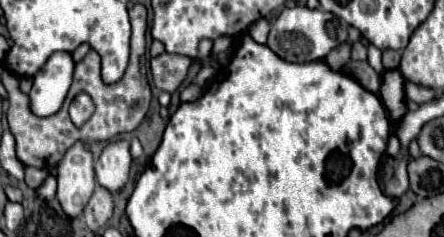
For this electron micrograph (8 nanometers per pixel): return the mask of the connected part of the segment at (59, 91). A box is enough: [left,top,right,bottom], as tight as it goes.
[30,54,72,116]

